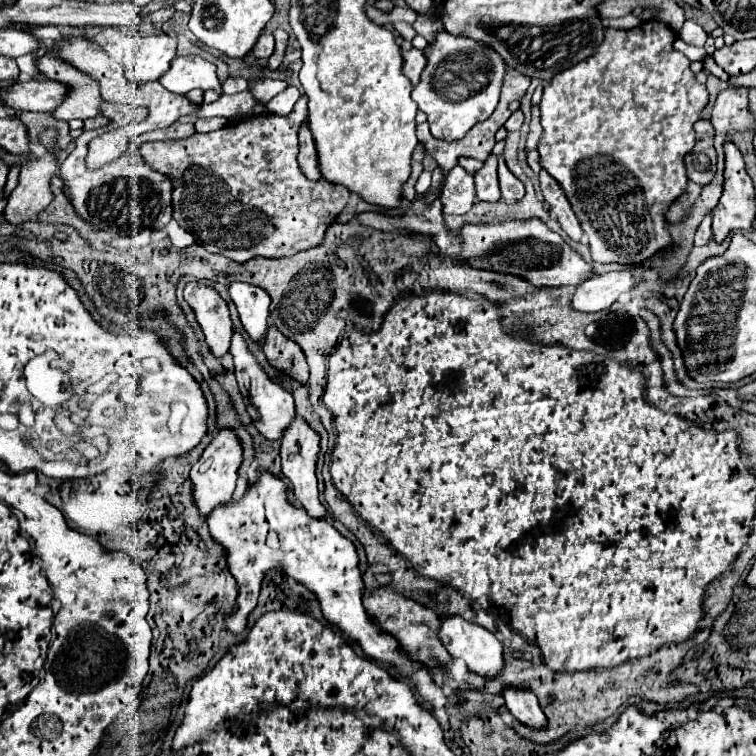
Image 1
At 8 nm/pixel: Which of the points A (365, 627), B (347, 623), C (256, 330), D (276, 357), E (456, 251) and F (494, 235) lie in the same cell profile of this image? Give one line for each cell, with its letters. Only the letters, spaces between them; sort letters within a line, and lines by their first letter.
A B
C
D
E F

